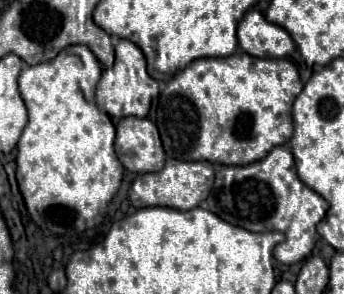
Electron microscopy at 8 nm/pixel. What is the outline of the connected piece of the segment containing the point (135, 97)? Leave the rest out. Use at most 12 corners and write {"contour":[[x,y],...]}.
{"contour":[[120,39],[95,99],[110,117],[146,117],[159,83]]}

